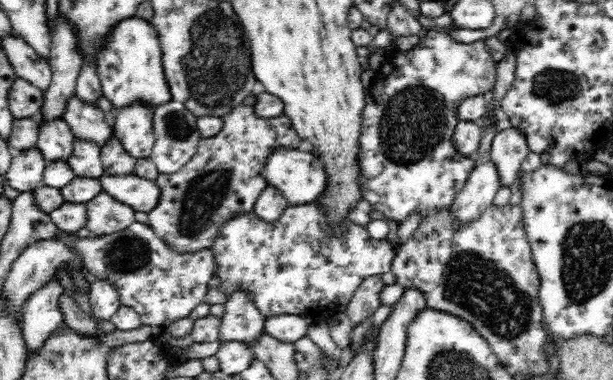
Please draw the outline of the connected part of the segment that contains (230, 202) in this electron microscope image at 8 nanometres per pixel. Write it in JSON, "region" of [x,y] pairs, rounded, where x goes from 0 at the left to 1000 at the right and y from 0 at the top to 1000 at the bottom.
{"region":[[[390,274],[372,300],[361,305],[362,342],[343,363],[326,363],[320,405],[284,458],[258,458],[253,482],[261,492],[263,513],[254,553],[241,563],[241,592],[248,611],[261,624],[284,666],[318,666],[343,655],[349,642],[359,597],[382,574],[414,561],[416,532],[432,497],[432,426],[450,392],[499,392],[494,363],[486,353],[476,318],[467,305],[427,311],[411,276]]]}

